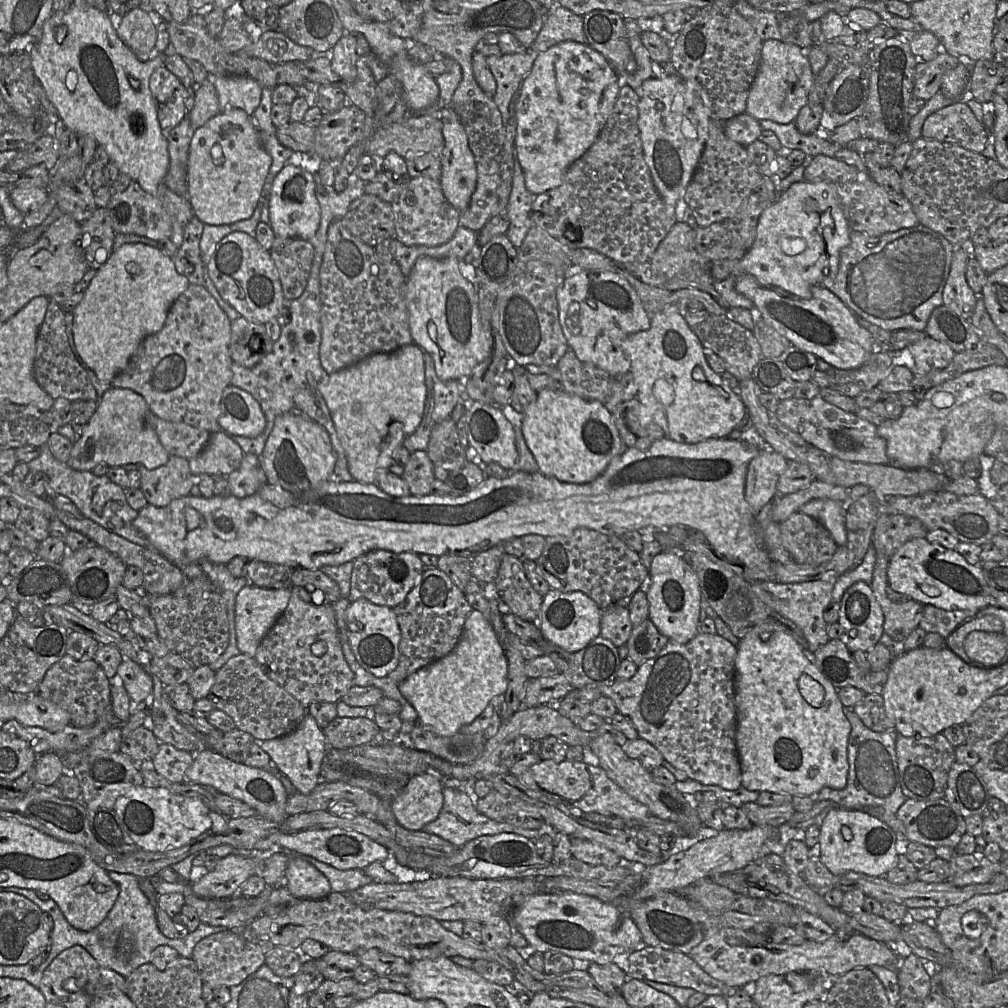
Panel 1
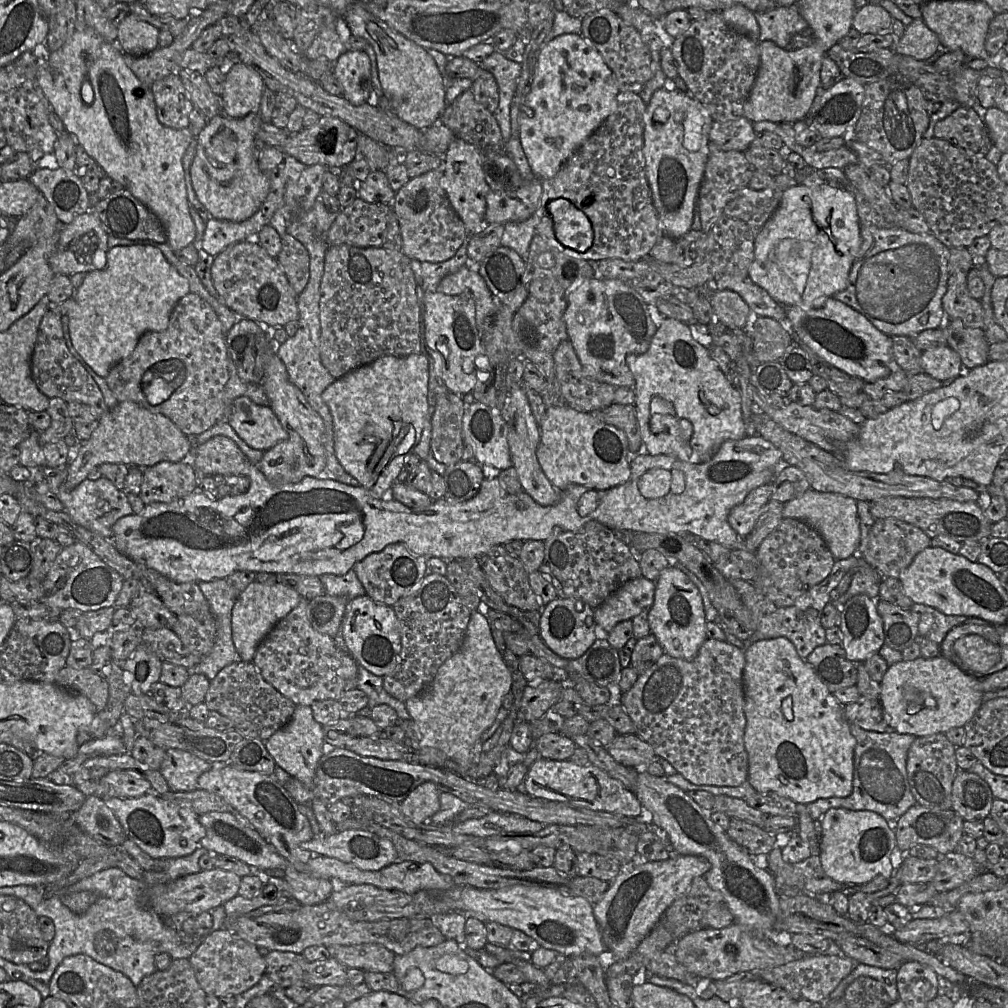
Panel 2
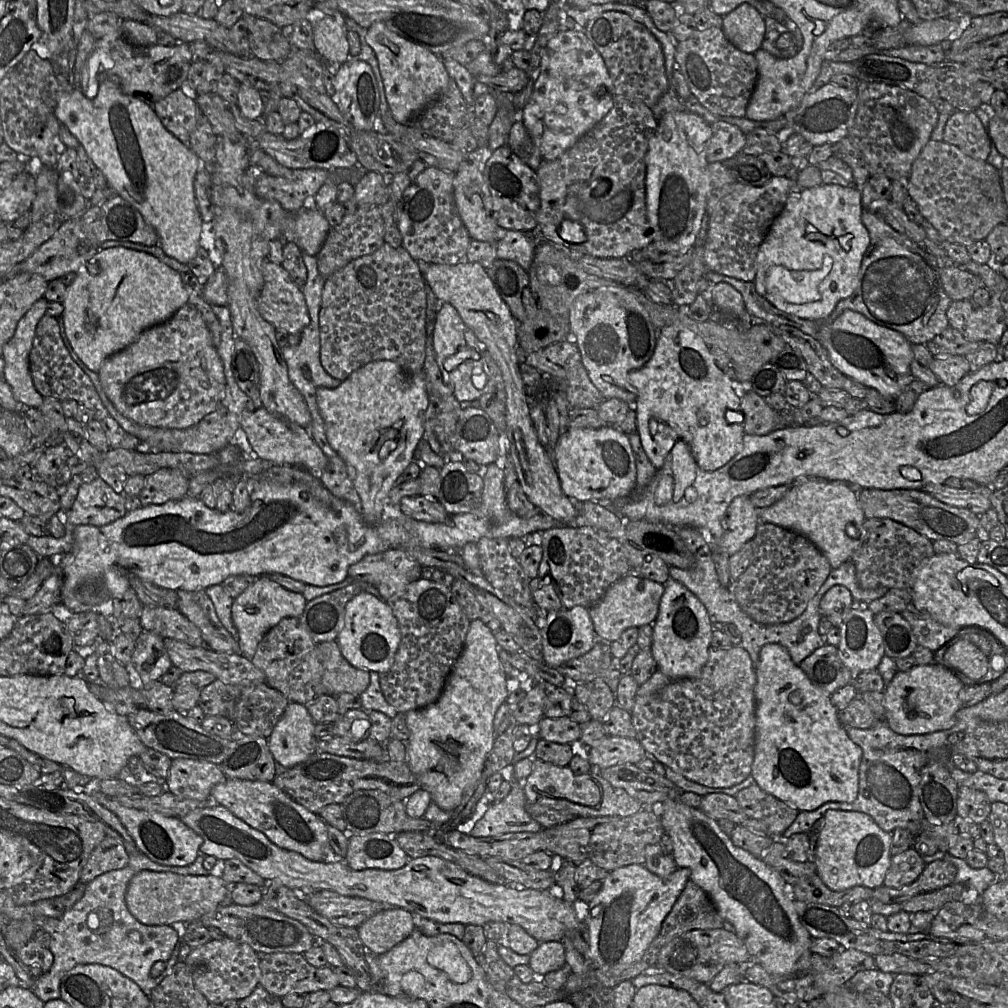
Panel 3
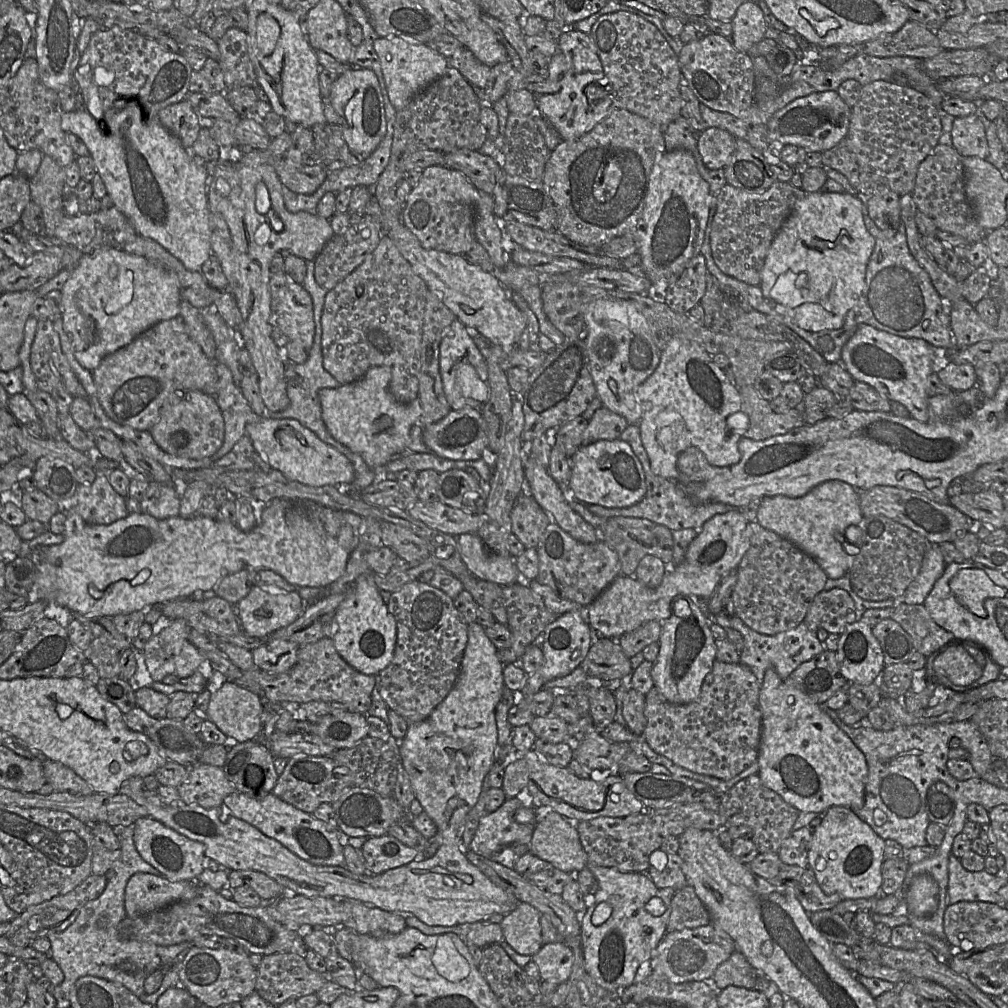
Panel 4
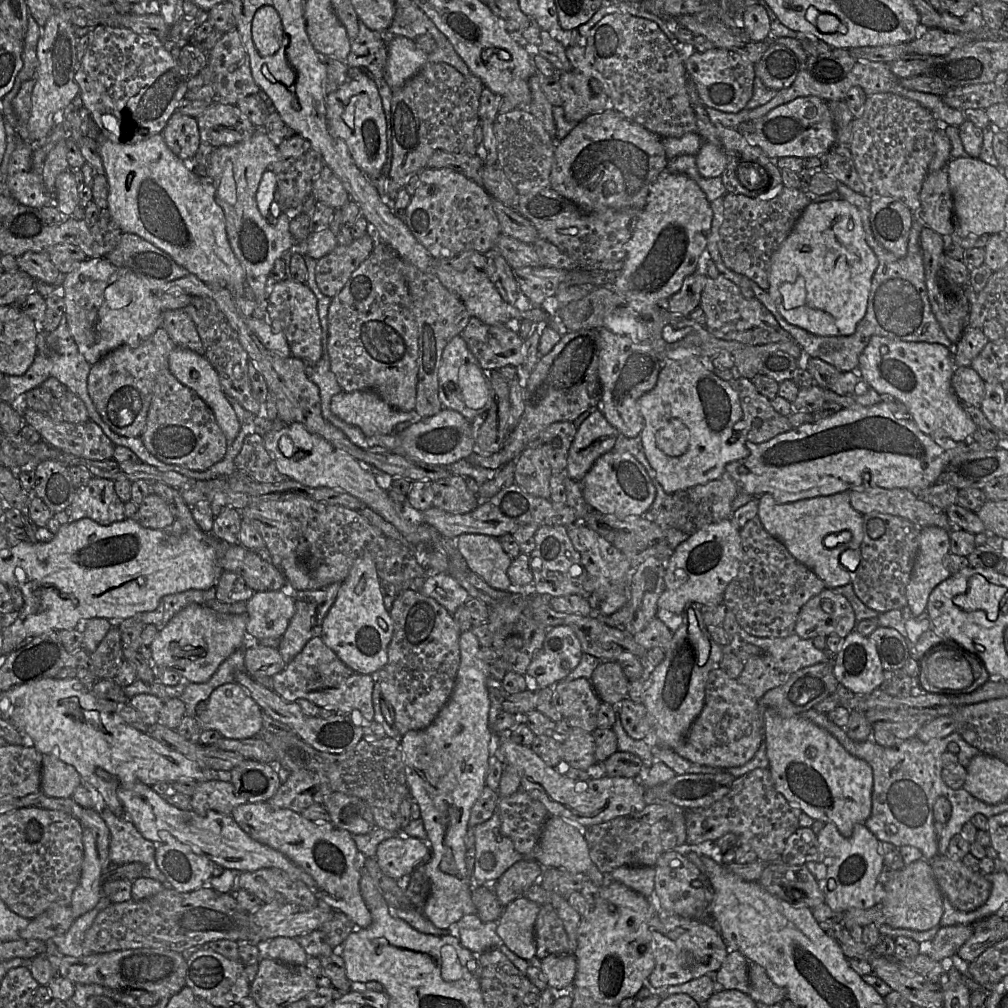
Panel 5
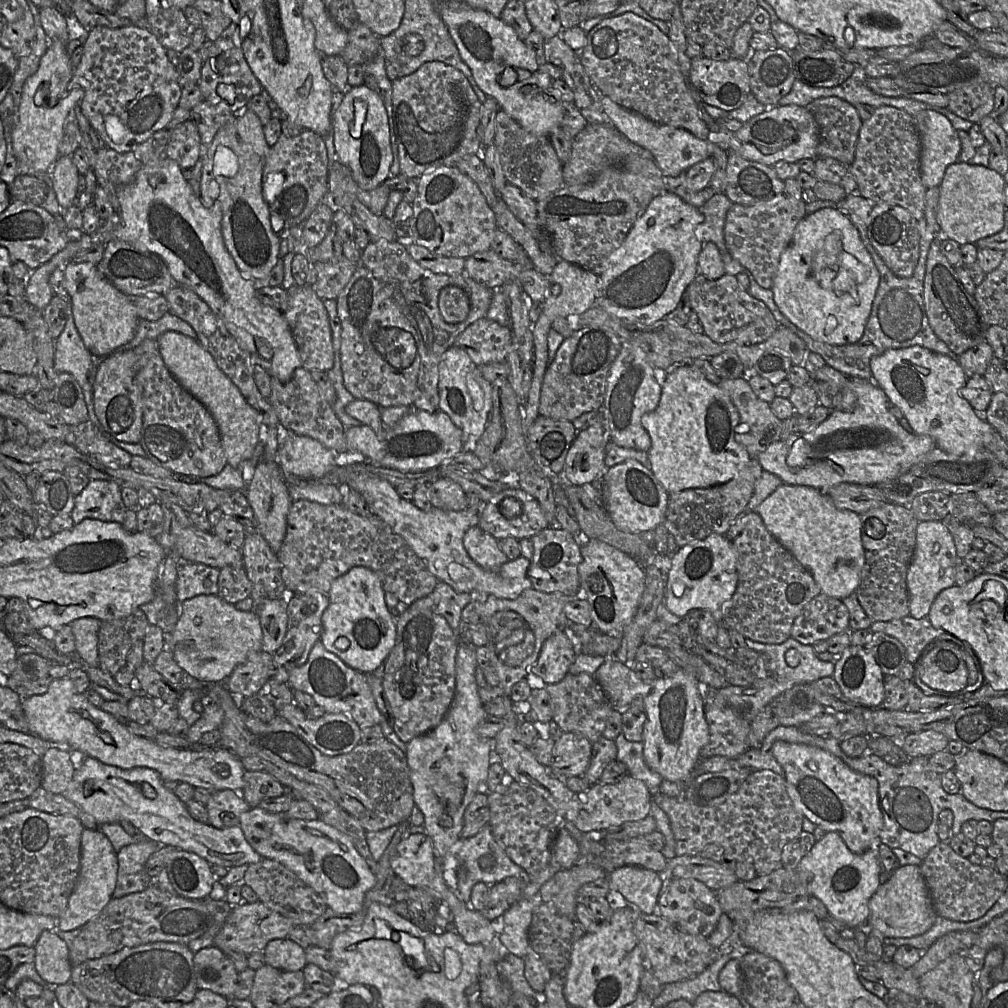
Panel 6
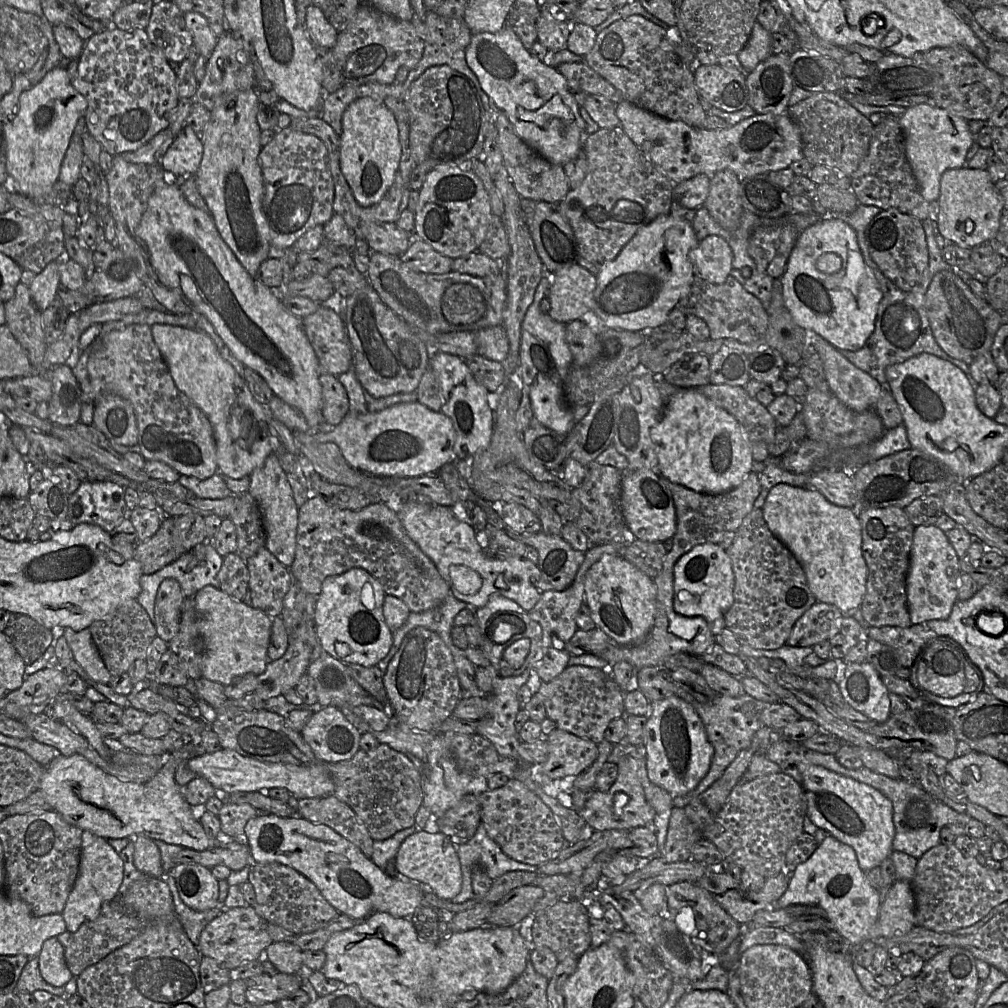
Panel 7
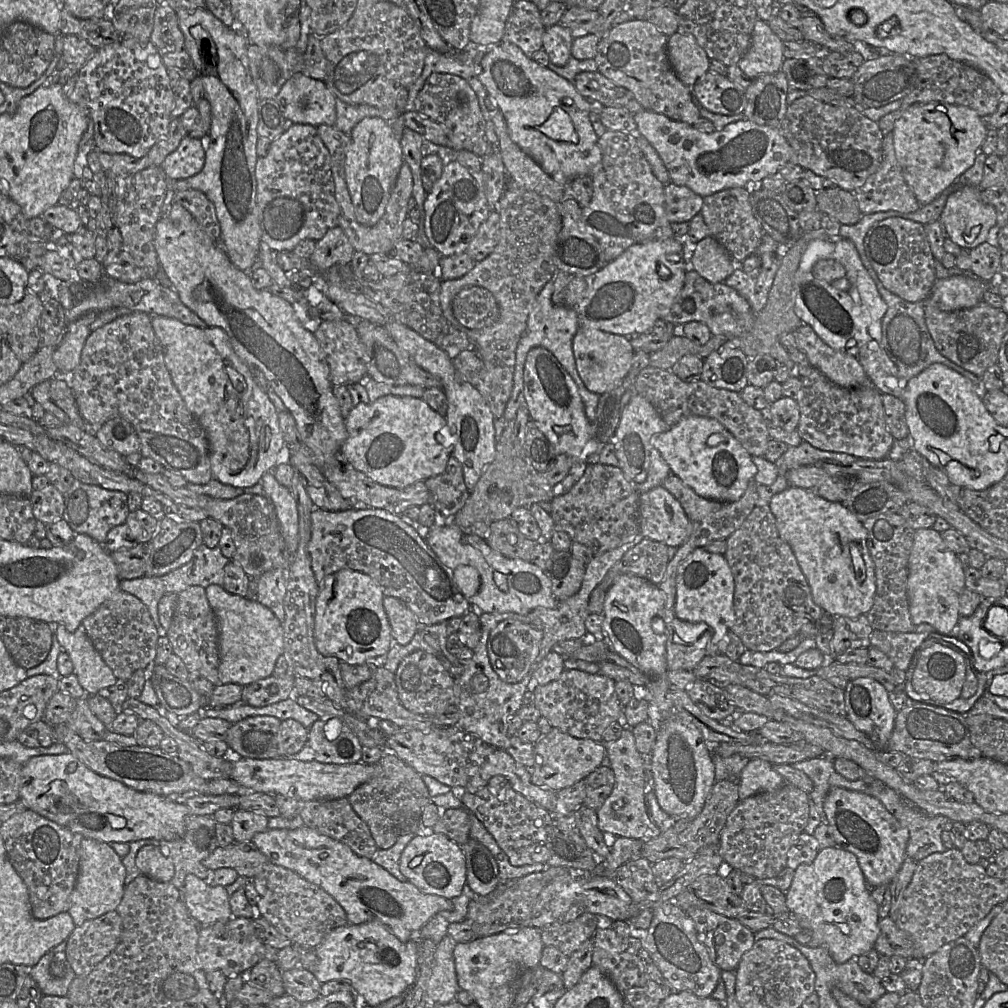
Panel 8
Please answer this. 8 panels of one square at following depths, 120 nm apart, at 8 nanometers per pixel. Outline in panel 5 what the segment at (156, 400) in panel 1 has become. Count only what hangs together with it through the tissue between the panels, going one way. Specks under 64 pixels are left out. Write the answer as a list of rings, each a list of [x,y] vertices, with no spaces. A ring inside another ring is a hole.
[[[159,327],[138,344],[116,348],[91,365],[88,393],[102,420],[113,432],[125,437],[141,436],[156,378],[161,371],[169,370],[168,358],[175,347],[166,330]]]

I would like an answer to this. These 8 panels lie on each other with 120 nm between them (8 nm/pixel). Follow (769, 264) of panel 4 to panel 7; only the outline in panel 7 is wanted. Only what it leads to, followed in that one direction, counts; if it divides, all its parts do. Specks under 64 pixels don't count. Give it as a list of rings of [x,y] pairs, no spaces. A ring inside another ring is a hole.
[[[824,217],[800,232],[780,280],[783,301],[794,322],[805,330],[812,330],[839,351],[859,350],[873,333],[882,291],[859,249],[855,231],[843,220]],[[826,253],[835,253],[841,258],[842,266],[838,272],[827,274],[817,269],[817,260]]]

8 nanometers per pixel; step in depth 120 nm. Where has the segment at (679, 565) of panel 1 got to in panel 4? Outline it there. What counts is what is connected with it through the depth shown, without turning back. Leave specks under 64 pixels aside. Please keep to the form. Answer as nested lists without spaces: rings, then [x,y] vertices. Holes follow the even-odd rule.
[[[679,594],[671,602],[671,615],[662,622],[659,653],[652,666],[654,686],[673,704],[695,701],[716,659],[715,638],[705,614],[691,596]]]

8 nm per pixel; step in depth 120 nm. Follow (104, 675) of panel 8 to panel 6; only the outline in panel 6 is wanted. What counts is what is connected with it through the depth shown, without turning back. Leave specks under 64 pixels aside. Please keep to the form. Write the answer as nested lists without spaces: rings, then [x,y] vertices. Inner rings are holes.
[[[83,617],[69,623],[75,638],[75,655],[81,662],[99,667],[98,631],[101,621],[95,617]]]

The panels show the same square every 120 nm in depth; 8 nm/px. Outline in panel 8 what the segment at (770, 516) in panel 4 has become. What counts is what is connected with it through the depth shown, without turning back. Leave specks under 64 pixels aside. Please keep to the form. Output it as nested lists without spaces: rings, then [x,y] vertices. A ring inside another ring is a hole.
[[[797,487],[774,494],[768,504],[780,538],[789,545],[811,590],[813,601],[834,617],[856,618],[871,609],[876,591],[875,566],[867,548],[867,532],[842,503],[827,501]]]

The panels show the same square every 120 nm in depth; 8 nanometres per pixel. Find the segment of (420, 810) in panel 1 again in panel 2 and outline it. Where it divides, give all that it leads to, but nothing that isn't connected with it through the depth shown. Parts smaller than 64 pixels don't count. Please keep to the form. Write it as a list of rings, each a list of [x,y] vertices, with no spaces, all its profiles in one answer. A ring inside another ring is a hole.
[[[433,782],[417,786],[400,804],[402,814],[415,824],[431,823],[431,817],[440,809],[440,791]]]

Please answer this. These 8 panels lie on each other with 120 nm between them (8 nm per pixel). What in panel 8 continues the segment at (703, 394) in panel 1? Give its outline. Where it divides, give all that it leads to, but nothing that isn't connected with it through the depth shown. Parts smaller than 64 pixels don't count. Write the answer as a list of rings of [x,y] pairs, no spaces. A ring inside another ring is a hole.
[[[686,417],[667,431],[653,434],[650,442],[667,463],[671,473],[703,498],[737,501],[757,473],[752,456],[720,422],[712,418]]]

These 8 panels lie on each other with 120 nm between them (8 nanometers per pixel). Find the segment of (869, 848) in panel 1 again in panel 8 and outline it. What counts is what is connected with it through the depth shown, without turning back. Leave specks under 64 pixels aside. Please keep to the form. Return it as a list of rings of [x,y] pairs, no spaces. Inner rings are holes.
[[[839,846],[819,850],[813,862],[801,864],[795,870],[785,901],[791,913],[799,919],[801,928],[811,931],[817,940],[818,947],[828,950],[836,963],[842,964],[850,959],[856,959],[859,955],[874,948],[879,934],[878,907],[869,893],[866,878],[853,853]]]

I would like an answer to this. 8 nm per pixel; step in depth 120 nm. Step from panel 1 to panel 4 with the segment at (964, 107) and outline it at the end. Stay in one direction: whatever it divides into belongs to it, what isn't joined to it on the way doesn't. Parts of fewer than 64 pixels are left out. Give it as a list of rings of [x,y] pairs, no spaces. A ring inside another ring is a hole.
[[[975,115],[957,117],[953,120],[952,147],[962,157],[986,159],[988,143],[982,121]]]

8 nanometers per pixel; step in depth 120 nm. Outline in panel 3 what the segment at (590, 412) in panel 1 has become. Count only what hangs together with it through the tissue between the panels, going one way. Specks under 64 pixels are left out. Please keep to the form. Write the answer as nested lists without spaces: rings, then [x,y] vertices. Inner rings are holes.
[[[614,426],[568,428],[552,451],[552,460],[563,492],[575,502],[612,503],[634,493],[635,455],[629,436]]]

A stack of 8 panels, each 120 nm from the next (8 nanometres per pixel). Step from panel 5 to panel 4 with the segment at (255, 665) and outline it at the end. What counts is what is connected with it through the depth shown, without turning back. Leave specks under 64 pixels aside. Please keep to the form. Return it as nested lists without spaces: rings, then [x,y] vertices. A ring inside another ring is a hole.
[[[271,639],[252,650],[254,663],[269,673],[283,673],[296,663],[299,645],[283,639]]]

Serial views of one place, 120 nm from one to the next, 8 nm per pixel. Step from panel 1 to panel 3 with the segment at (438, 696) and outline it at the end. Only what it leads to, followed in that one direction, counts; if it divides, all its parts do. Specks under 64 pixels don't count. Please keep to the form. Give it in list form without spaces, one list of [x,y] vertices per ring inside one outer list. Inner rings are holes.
[[[481,619],[470,622],[463,651],[447,678],[439,698],[432,704],[405,713],[410,735],[407,744],[407,765],[421,789],[429,792],[432,801],[442,810],[453,811],[462,801],[465,790],[480,778],[494,745],[494,717],[509,695],[509,677],[498,655],[494,632]]]

